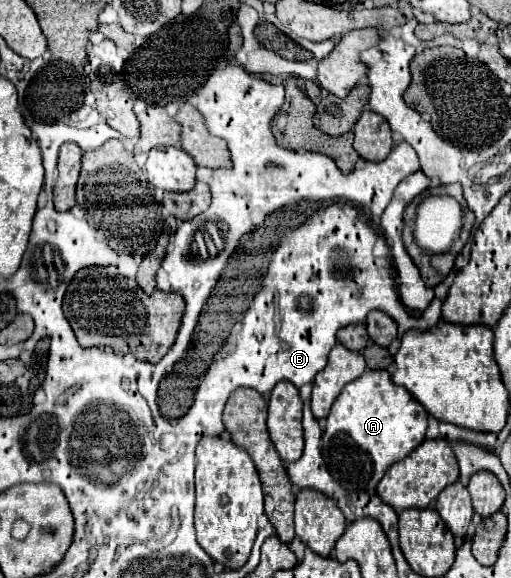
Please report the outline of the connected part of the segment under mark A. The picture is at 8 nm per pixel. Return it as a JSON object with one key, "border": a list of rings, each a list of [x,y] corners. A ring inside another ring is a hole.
{"border":[[[366,369],[360,379],[350,381],[342,389],[340,397],[336,397],[328,415],[326,429],[322,433],[322,457],[332,477],[340,481],[344,489],[374,493],[378,481],[388,471],[388,467],[406,457],[412,449],[416,449],[424,441],[426,427],[428,427],[428,411],[408,393],[408,389],[394,385],[386,369]]]}

